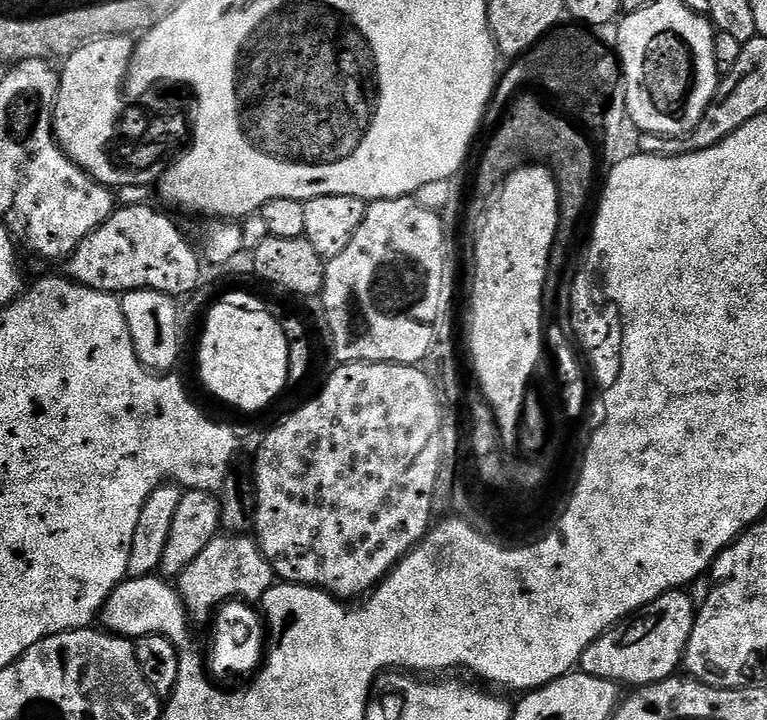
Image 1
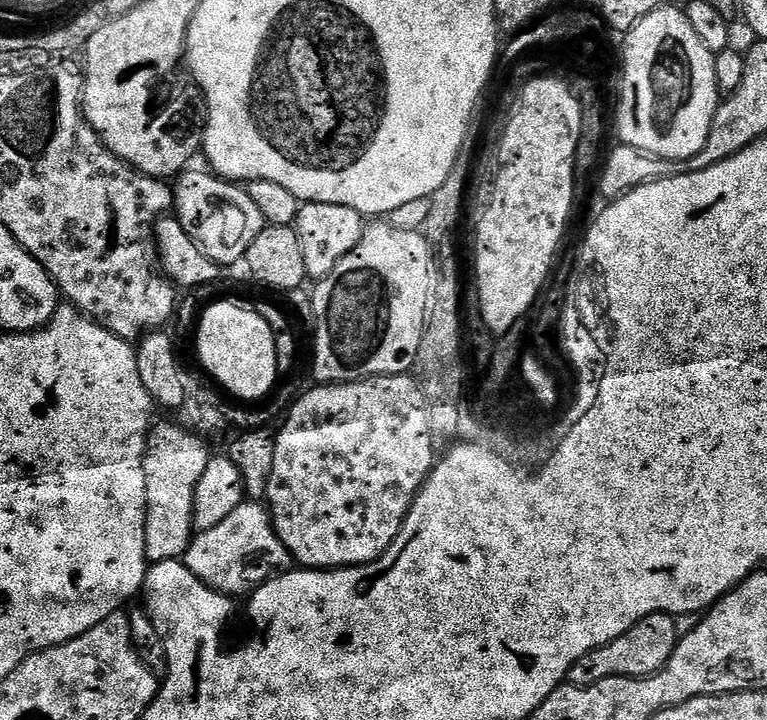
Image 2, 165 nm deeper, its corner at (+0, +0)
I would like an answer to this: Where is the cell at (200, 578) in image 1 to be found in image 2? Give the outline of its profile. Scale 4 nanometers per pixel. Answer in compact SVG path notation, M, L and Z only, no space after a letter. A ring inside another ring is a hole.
M260 502L240 504L218 526L196 532L182 562L205 586L233 598L255 592L264 583L266 574L283 574L290 568L288 551L276 536L272 515Z

